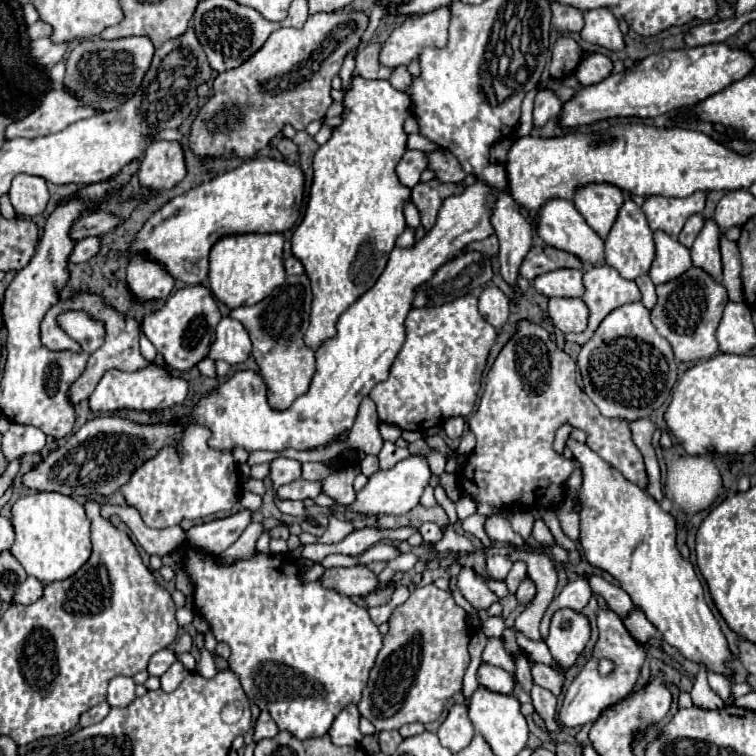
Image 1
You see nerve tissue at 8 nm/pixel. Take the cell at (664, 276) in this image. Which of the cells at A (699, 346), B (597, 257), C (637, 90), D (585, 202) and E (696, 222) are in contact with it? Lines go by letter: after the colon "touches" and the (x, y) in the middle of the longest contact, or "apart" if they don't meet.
A: touches (675, 277)
B: apart
C: apart
D: apart
E: touches (682, 243)

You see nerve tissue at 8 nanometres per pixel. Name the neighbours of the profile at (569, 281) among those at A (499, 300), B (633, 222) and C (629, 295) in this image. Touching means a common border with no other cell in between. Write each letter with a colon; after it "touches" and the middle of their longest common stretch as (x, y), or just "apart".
A: apart
B: apart
C: touches (583, 283)

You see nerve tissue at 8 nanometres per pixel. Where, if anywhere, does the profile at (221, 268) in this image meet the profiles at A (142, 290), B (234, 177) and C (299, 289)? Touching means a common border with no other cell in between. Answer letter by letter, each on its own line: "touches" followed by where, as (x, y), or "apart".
A: apart
B: touches (234, 235)
C: touches (261, 299)

